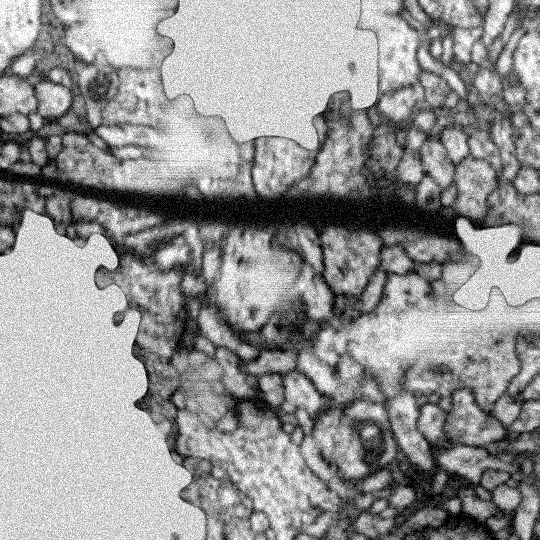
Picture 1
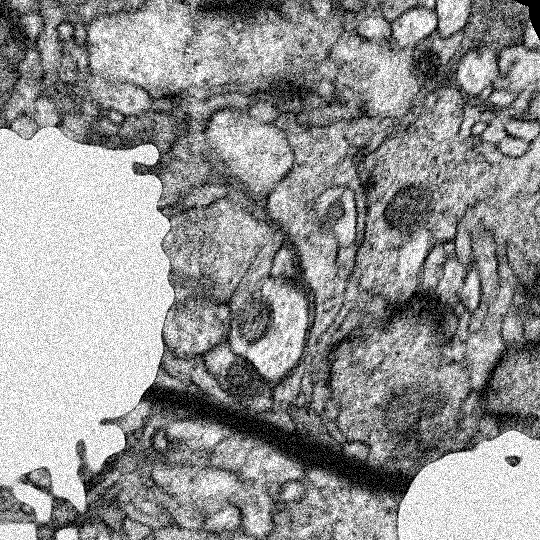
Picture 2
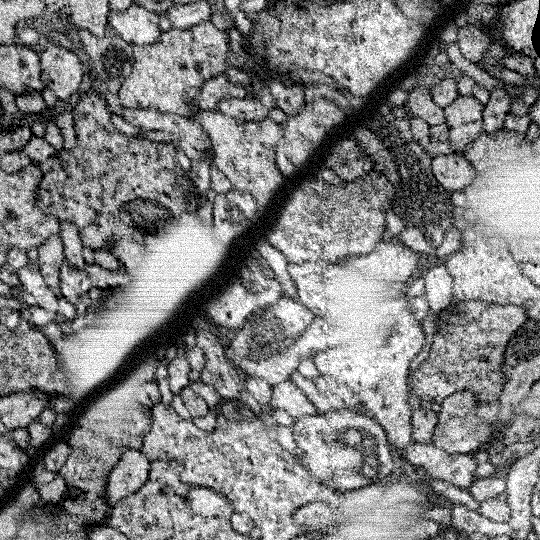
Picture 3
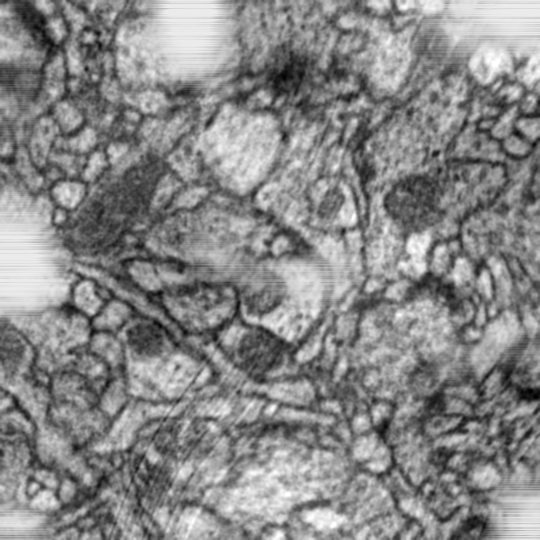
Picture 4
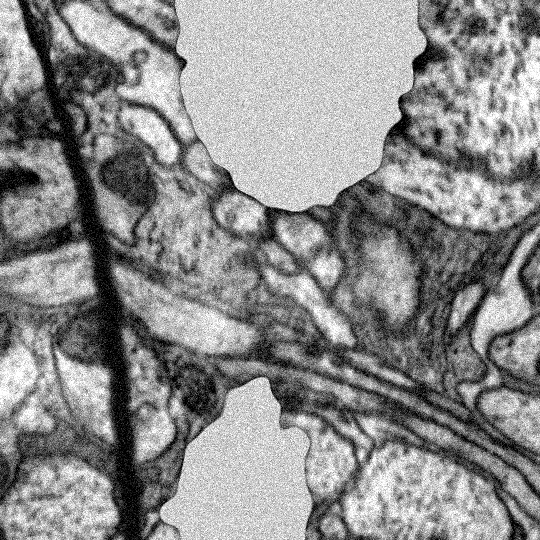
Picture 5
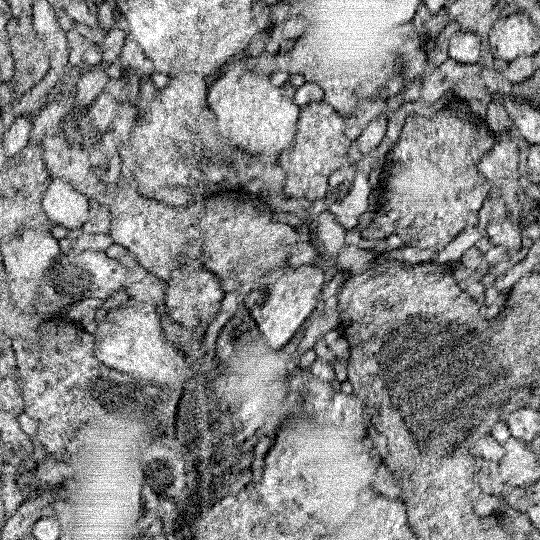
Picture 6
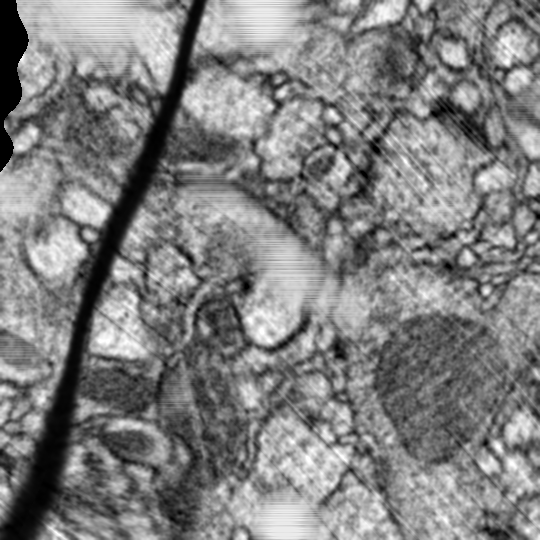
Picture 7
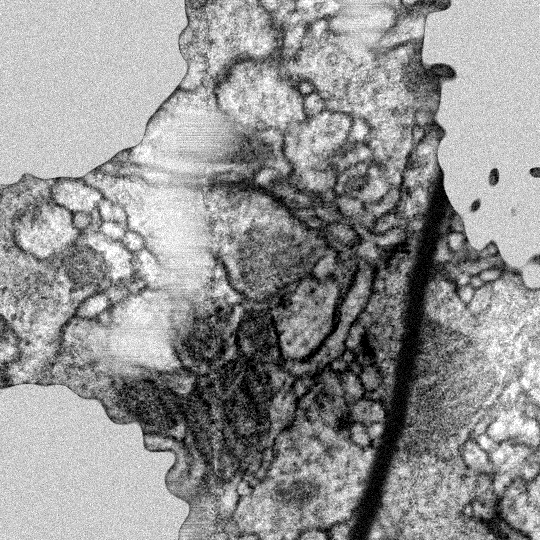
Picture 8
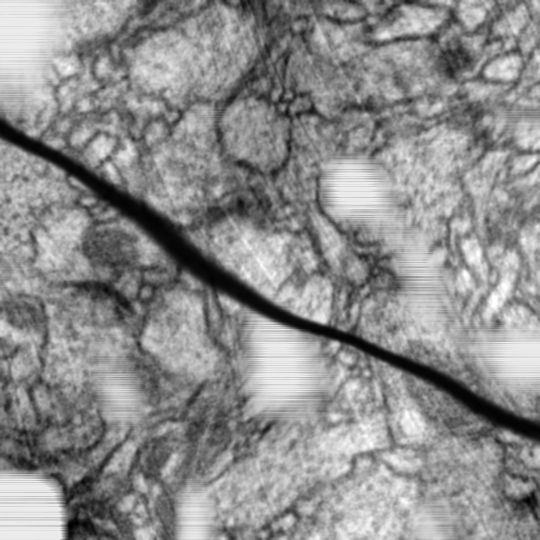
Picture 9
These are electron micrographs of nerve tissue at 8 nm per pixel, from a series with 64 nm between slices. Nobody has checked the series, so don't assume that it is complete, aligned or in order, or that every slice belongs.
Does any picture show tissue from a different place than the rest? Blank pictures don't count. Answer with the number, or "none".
5

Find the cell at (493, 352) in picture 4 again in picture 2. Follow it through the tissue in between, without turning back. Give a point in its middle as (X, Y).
(488, 347)

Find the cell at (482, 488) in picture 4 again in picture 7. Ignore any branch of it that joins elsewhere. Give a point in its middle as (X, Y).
(518, 474)

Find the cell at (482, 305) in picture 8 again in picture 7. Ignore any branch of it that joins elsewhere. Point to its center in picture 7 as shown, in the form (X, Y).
(490, 301)

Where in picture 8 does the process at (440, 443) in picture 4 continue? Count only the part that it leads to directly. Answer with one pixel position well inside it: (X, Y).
(476, 459)

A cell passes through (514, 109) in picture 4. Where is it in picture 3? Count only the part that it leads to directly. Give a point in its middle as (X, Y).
(37, 150)

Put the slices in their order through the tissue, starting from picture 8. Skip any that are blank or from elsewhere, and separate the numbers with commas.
8, 7, 6, 9, 1, 3, 2, 4

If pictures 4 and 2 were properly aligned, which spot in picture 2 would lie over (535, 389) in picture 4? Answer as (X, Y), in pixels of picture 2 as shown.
(515, 414)

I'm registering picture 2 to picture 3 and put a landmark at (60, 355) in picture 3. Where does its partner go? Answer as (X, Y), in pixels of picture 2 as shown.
(489, 374)

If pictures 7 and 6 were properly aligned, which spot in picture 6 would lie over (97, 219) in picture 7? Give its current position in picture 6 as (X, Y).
(70, 217)

